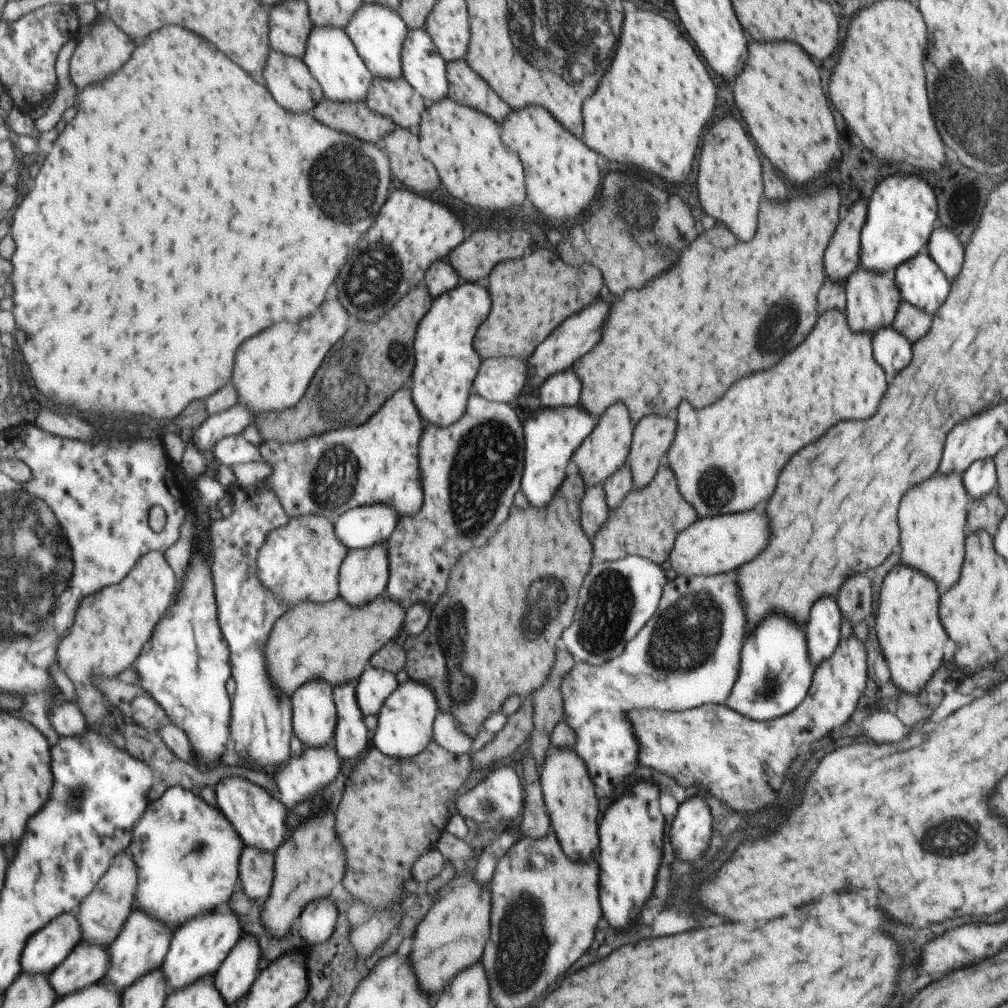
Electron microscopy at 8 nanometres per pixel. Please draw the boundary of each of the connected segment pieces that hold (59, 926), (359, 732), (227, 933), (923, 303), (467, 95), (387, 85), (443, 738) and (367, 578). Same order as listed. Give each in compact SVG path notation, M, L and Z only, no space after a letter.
M77 913L58 916L26 943L24 958L21 959L23 971L49 975L69 958L83 940L84 932Z
M355 682L336 686L334 691L339 718L335 747L342 760L351 760L367 748L367 728L363 724L362 712L356 702Z
M228 906L197 916L176 929L172 938L172 947L161 966L170 987L169 992L187 988L198 980L216 975L225 959L239 943L241 934L243 934L241 916L237 916L237 912L233 912L233 908Z
M923 252L892 271L900 290L901 302L915 306L927 316L935 314L949 290L947 280L935 264L929 254Z
M464 59L447 64L448 96L461 106L469 106L500 125L510 112L510 106L497 96L489 84L467 66Z
M372 76L372 84L364 98L365 104L381 116L389 116L396 126L416 131L423 114L425 101L403 76L385 80Z
M447 712L437 713L432 727L433 740L451 754L468 754L472 739L457 728L455 718Z
M385 542L348 550L340 570L340 596L352 606L371 603L387 591L388 572Z

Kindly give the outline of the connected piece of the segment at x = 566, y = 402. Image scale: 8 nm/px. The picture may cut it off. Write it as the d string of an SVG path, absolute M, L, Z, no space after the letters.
M567 368L563 372L549 376L539 386L540 408L563 408L575 406L579 400L579 380Z

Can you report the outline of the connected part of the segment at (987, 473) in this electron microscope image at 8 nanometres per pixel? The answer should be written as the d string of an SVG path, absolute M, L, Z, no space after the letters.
M992 459L977 460L961 476L964 477L964 486L968 489L969 496L974 499L981 498L996 488L997 476Z

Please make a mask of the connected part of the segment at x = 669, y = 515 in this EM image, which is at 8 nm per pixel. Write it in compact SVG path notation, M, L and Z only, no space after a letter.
M665 459L651 483L645 488L631 488L615 510L608 510L607 520L592 537L593 557L601 561L614 561L635 555L667 566L675 540L697 518L696 509L684 499L676 476Z

